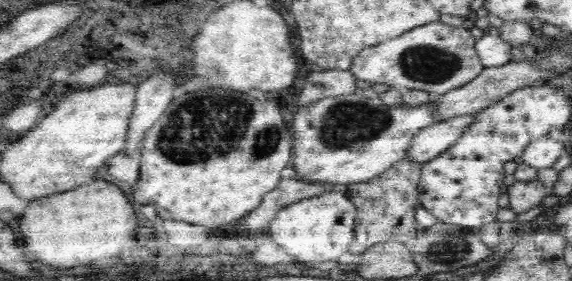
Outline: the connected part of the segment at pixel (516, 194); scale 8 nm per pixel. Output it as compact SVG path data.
M537 179L532 181L516 181L506 189L509 195L509 207L516 214L523 214L540 205L542 199L548 194L548 189Z

